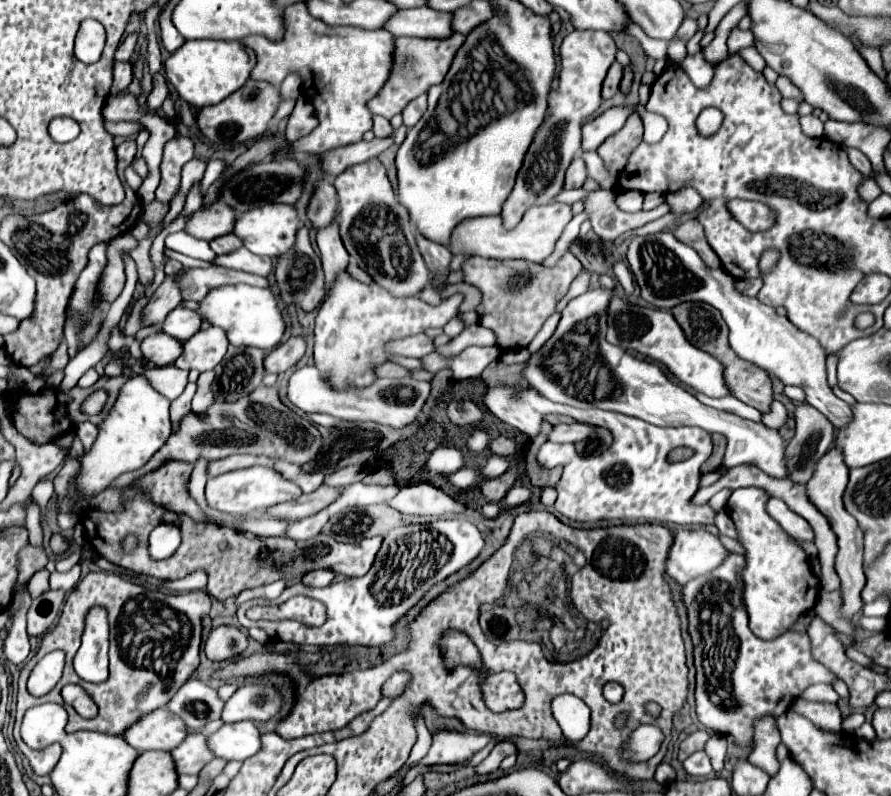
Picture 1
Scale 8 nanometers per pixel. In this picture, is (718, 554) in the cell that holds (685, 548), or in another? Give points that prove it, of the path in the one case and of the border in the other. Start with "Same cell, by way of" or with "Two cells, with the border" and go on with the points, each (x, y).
Same cell, by way of (700, 556)

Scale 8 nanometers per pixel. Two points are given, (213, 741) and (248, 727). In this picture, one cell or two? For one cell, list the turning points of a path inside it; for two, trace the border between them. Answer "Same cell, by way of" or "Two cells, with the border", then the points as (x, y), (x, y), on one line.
Same cell, by way of (233, 737)

